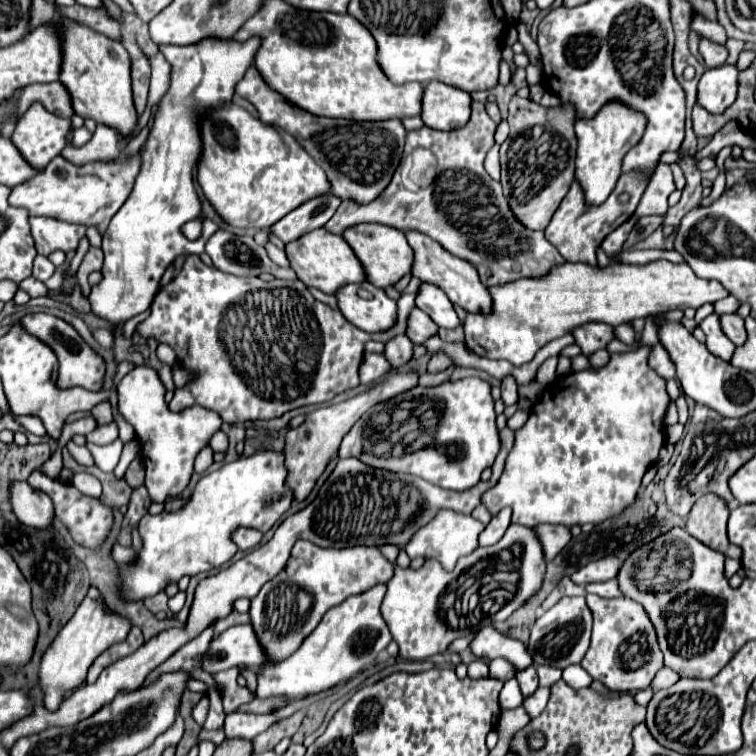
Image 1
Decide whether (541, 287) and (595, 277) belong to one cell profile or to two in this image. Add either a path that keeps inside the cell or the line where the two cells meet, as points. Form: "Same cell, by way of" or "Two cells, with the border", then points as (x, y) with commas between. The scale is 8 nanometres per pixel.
Same cell, by way of (568, 279)

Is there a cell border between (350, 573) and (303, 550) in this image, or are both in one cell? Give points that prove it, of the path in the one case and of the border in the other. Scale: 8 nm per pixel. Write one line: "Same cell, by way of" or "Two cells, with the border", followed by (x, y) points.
Same cell, by way of (342, 564), (321, 554)

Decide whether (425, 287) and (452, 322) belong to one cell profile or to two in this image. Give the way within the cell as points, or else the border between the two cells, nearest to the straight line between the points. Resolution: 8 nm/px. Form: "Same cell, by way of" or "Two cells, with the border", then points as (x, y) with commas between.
Same cell, by way of (437, 309)

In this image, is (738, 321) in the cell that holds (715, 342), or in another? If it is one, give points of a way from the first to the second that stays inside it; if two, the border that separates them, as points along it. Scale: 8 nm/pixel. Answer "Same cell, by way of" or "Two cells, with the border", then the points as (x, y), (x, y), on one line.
Two cells, with the border (719, 316), (722, 332), (725, 332), (726, 336), (731, 340), (731, 343), (734, 343), (737, 347)

